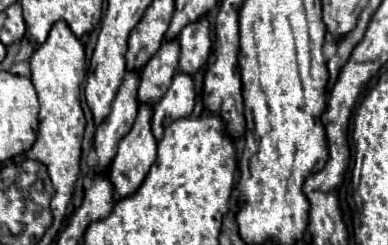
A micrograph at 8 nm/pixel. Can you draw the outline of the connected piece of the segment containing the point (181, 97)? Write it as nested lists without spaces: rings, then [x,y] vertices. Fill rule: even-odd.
[[[177,73],[173,77],[171,87],[163,95],[163,99],[153,107],[153,117],[151,117],[151,131],[157,141],[161,141],[163,131],[169,123],[189,117],[193,111],[195,103],[195,91],[193,91],[193,79],[189,75]]]

